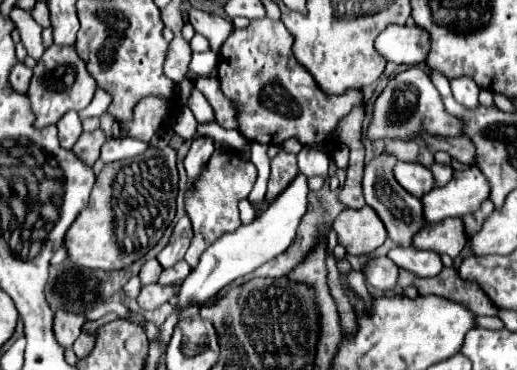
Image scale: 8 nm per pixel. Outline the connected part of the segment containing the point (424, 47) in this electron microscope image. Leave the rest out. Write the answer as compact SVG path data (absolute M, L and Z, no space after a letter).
M389 26L389 30L379 34L375 46L387 62L417 66L425 62L431 48L431 38L429 32L419 26Z

